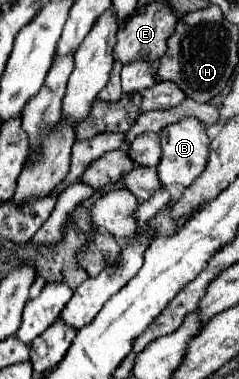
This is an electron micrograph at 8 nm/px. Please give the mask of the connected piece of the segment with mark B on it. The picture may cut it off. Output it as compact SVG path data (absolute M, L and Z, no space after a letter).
M184 118L176 124L164 126L160 132L160 146L162 146L162 158L160 164L156 166L158 170L158 178L164 186L190 186L196 180L196 174L200 174L200 170L204 170L204 162L208 160L208 146L210 146L210 138L206 132L206 126L196 120L196 118Z

